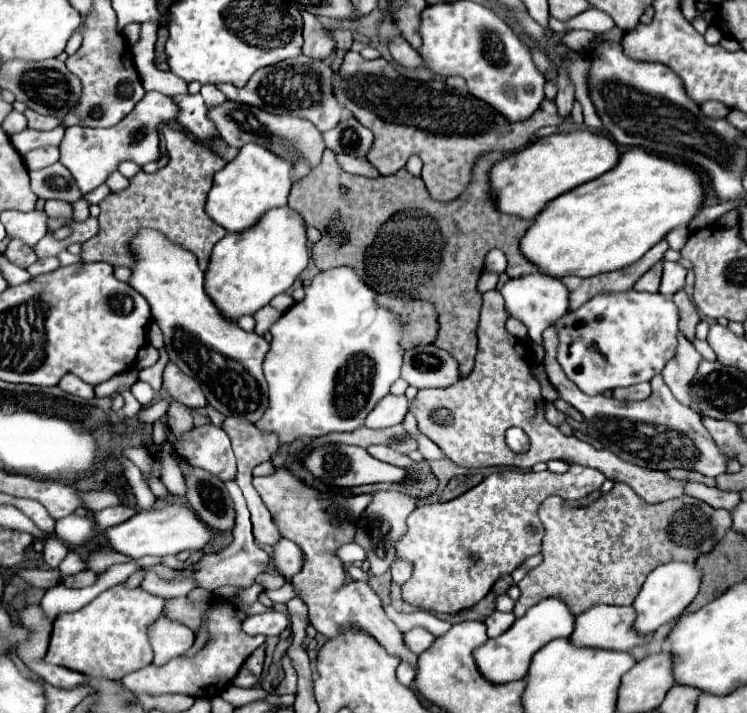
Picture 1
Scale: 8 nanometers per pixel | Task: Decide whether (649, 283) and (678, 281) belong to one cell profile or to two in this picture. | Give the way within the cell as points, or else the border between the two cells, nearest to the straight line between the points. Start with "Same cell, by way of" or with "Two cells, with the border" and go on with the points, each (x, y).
Two cells, with the border (659, 293), (664, 268), (663, 261)

